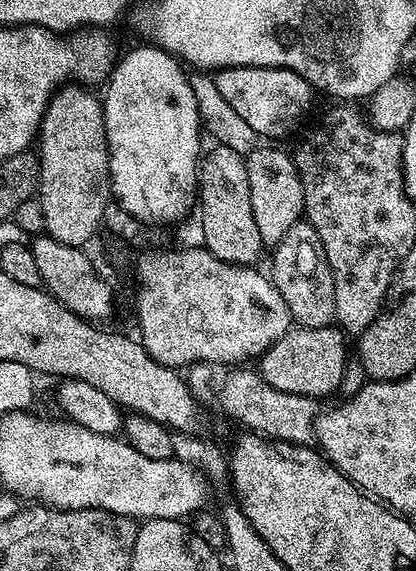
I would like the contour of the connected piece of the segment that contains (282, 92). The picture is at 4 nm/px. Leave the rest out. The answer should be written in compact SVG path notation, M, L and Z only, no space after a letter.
M226 67L214 75L215 86L227 103L259 137L280 138L292 129L309 110L315 89L296 71L268 67Z

